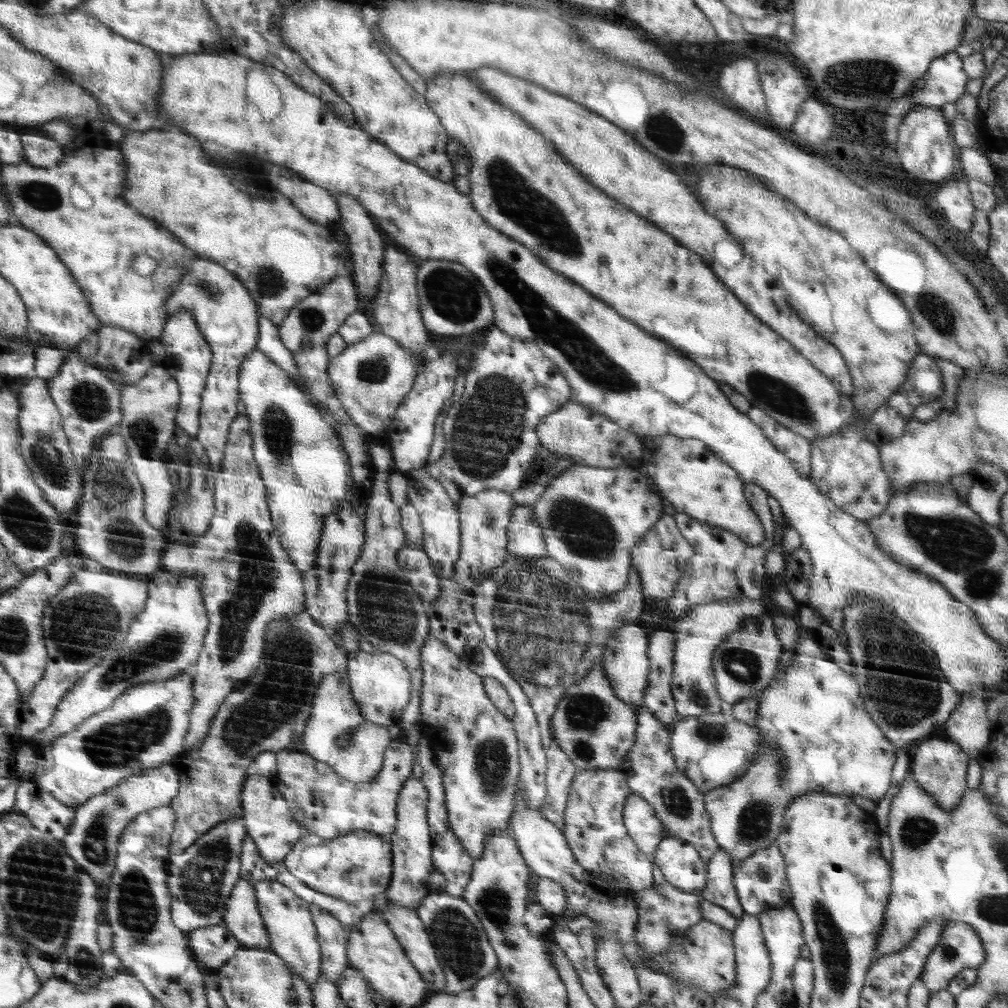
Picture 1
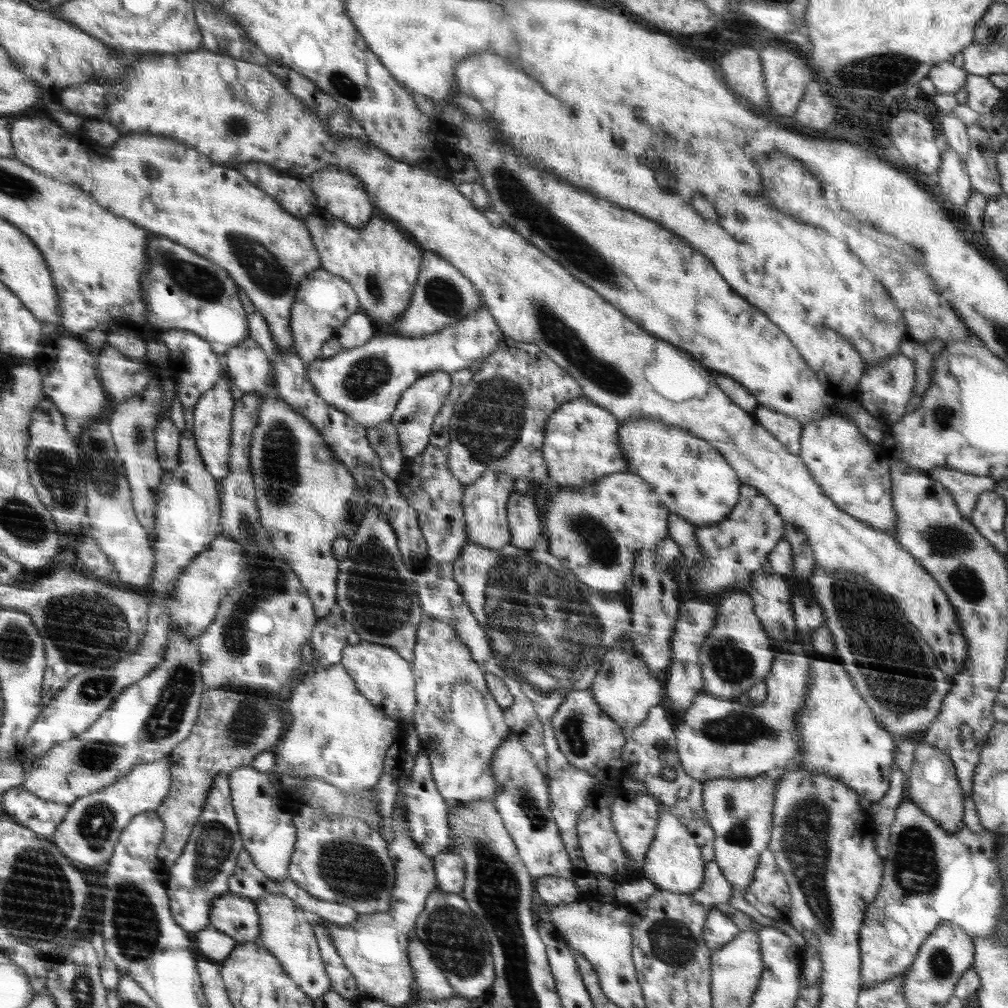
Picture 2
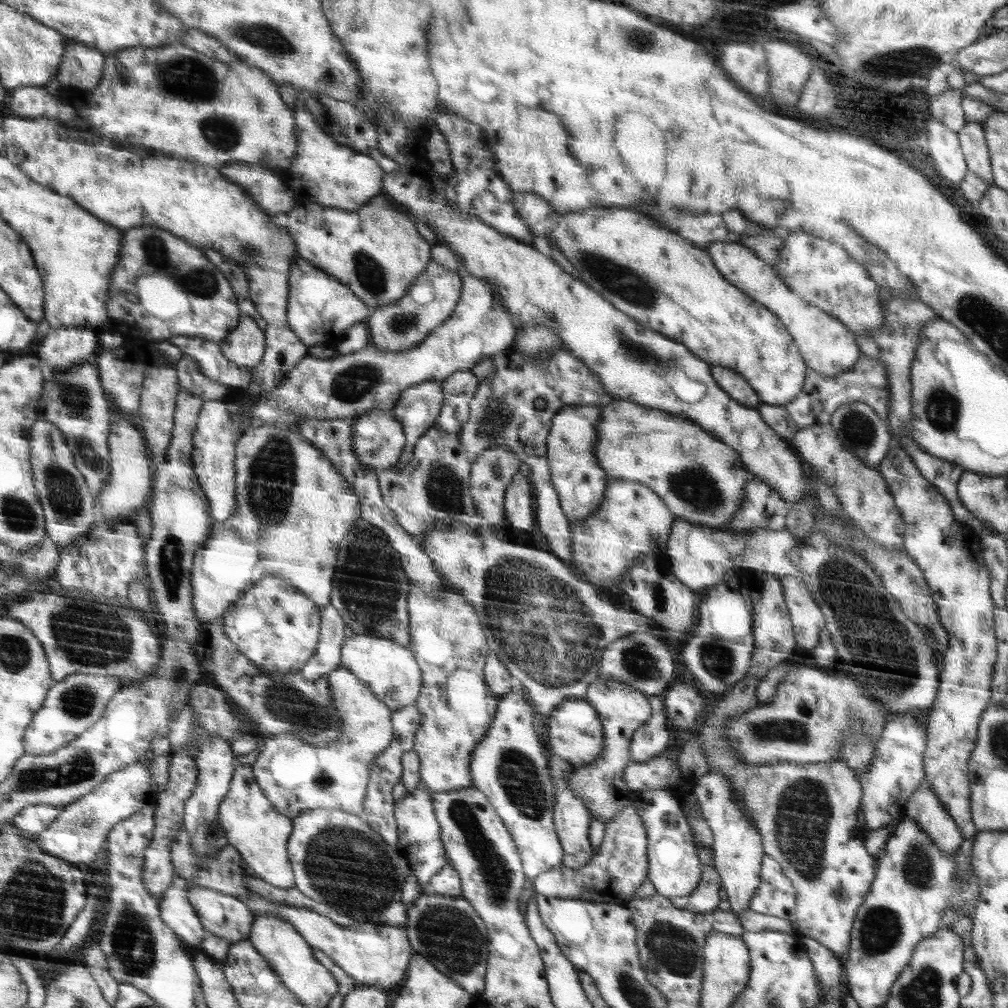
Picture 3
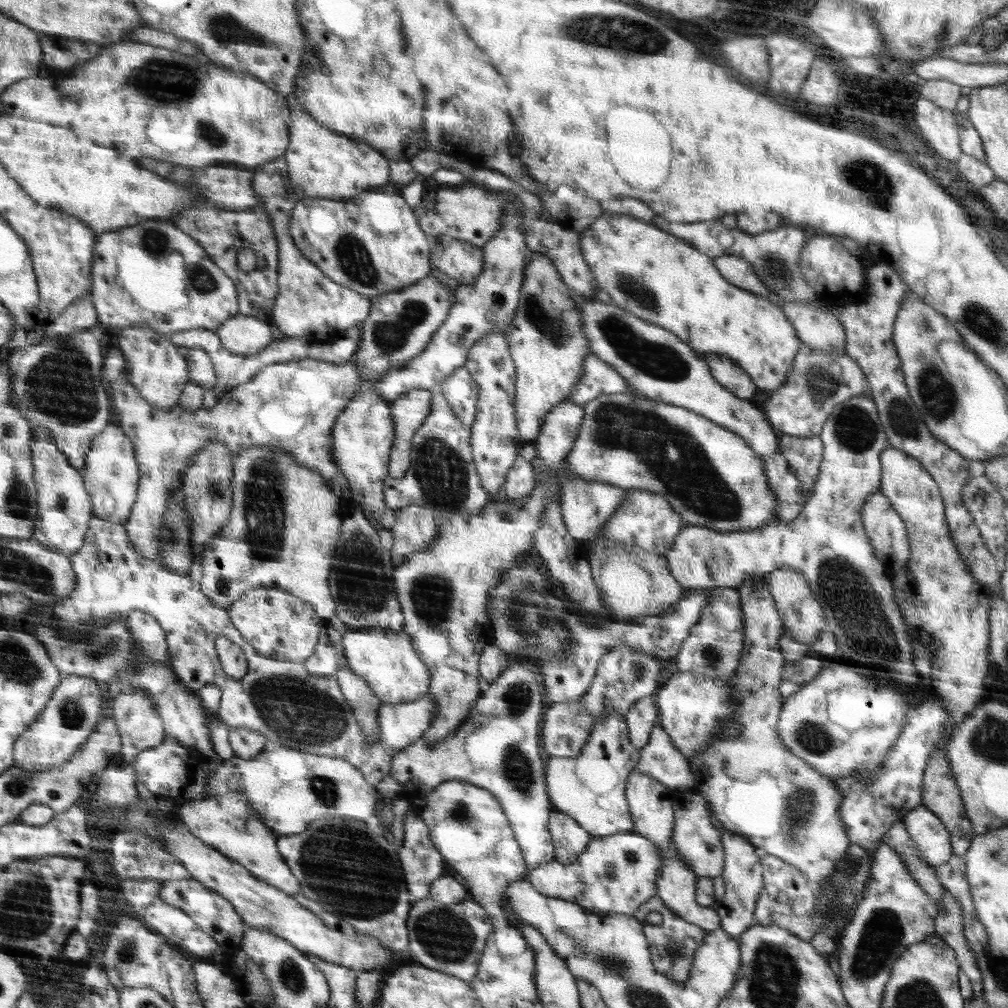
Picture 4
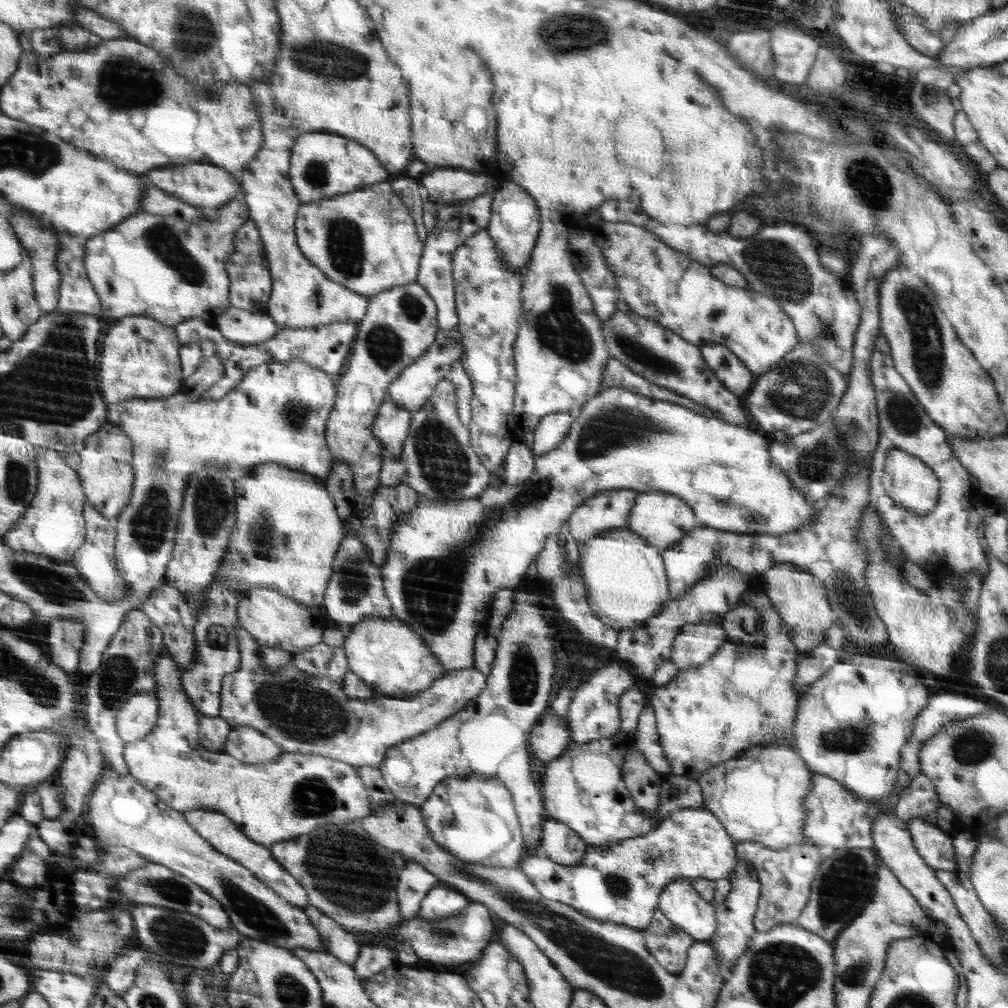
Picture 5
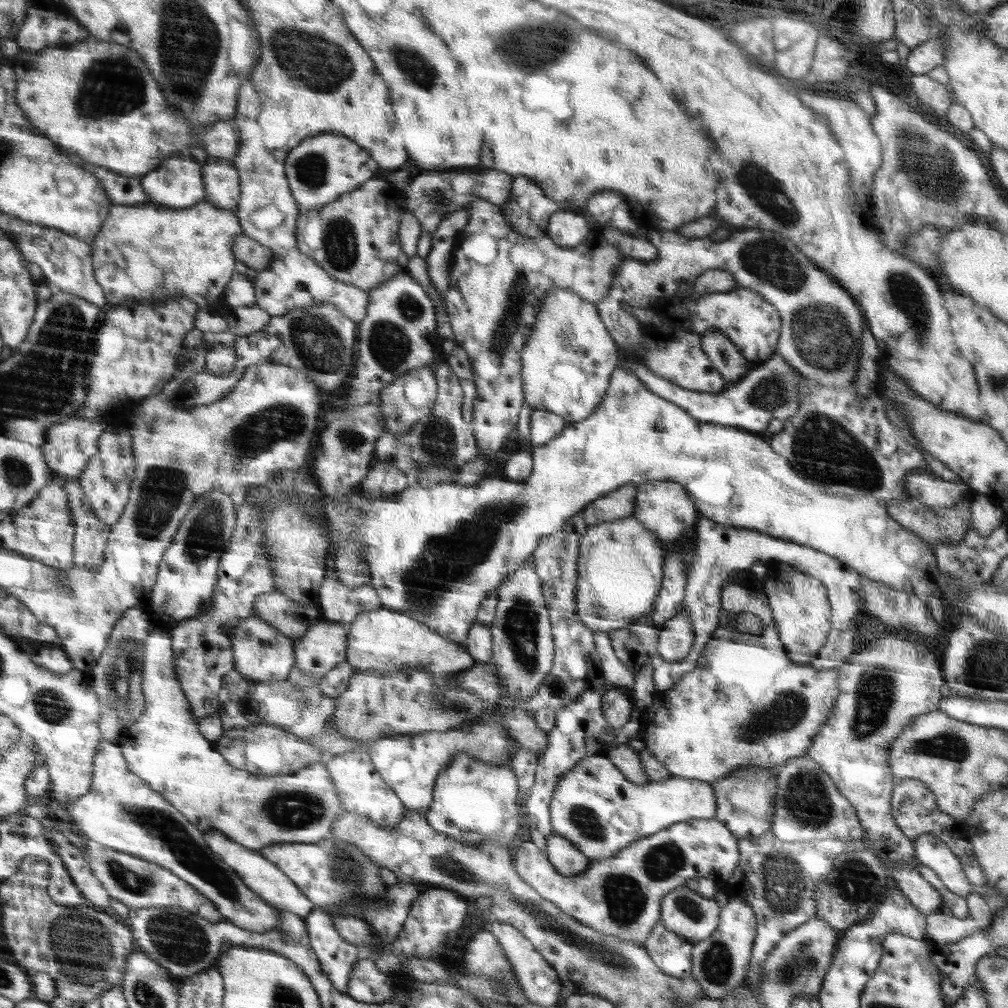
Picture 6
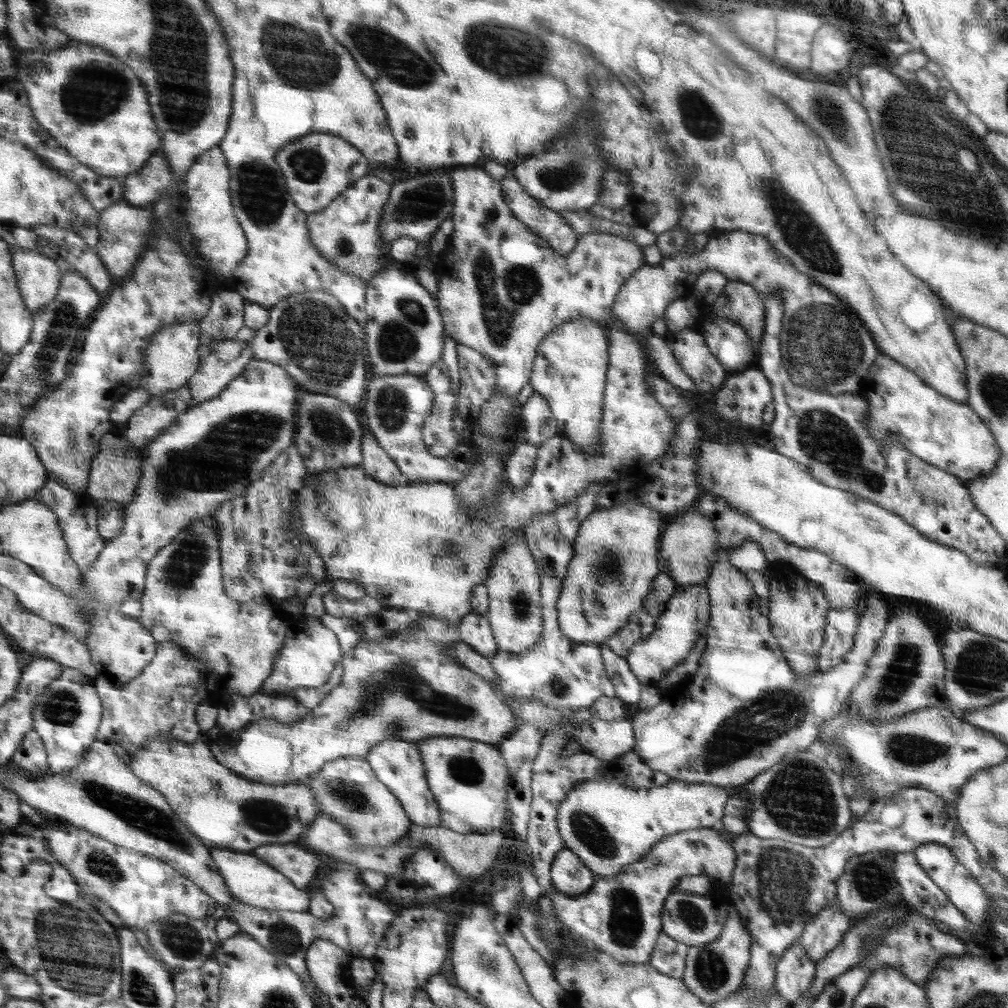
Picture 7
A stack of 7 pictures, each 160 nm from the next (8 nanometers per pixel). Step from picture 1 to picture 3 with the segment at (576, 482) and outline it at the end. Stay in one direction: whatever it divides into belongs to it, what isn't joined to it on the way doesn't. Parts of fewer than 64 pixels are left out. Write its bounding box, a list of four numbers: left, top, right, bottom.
[570,478,678,590]

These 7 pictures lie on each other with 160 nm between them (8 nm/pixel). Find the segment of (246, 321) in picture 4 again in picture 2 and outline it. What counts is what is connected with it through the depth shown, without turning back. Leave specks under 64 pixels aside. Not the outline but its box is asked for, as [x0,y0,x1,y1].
[223,336,370,618]

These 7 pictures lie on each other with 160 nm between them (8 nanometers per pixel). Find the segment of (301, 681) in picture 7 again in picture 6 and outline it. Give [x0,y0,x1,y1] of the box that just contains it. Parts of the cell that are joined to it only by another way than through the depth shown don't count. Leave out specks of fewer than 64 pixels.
[293,616,347,678]

